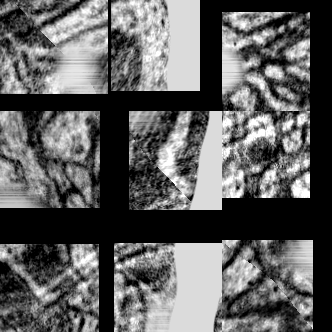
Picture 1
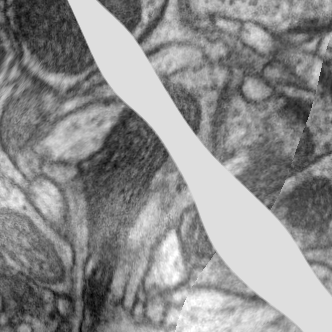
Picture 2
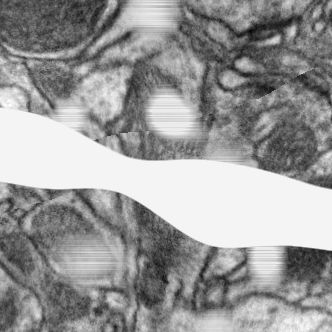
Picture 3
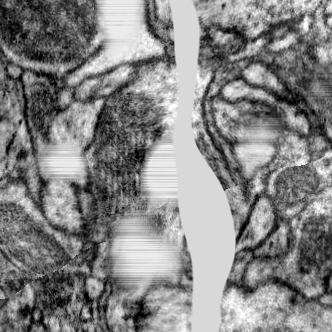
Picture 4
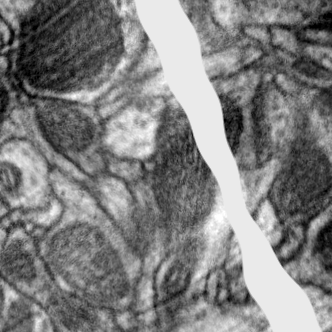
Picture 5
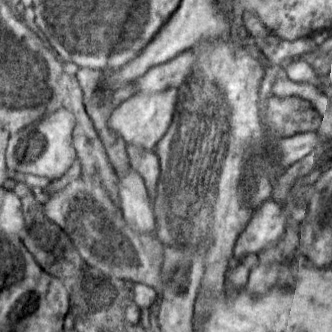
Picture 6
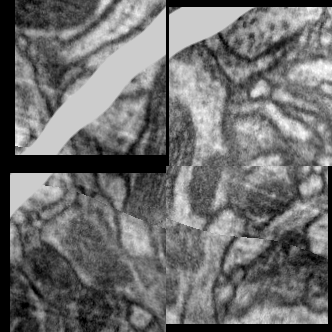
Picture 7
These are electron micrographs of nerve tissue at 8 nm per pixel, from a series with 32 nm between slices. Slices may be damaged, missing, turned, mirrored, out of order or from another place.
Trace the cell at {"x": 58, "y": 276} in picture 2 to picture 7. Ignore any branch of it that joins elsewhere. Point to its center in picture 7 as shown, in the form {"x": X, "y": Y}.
{"x": 79, "y": 236}

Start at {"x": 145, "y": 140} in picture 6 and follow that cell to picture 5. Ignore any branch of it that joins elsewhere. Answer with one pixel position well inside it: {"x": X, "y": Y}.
{"x": 131, "y": 139}

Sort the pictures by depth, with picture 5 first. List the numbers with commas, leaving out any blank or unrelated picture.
5, 2, 3, 4, 6, 7, 1

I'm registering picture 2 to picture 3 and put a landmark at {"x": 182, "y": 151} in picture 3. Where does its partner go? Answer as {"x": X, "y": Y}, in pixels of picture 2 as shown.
{"x": 121, "y": 197}

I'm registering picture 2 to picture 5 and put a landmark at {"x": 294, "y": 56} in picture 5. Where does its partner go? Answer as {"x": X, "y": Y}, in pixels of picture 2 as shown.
{"x": 266, "y": 59}

